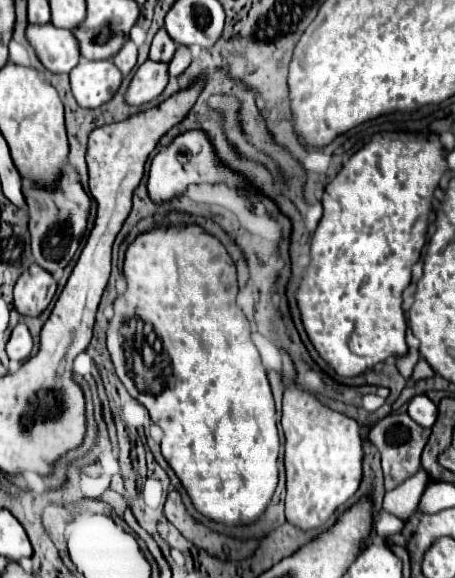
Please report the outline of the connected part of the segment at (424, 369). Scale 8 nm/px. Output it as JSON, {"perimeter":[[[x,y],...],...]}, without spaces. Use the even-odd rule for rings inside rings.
{"perimeter":[[[419,360],[417,362],[417,366],[415,366],[415,370],[413,370],[413,374],[411,374],[411,384],[415,384],[415,382],[419,382],[421,378],[431,378],[435,372],[433,372],[433,368],[427,364],[427,360]]]}

